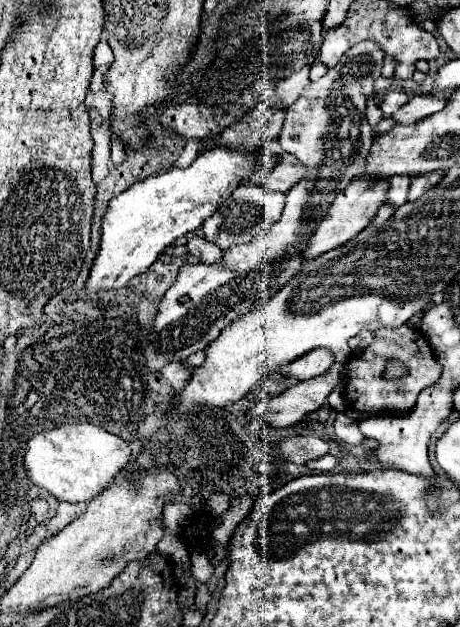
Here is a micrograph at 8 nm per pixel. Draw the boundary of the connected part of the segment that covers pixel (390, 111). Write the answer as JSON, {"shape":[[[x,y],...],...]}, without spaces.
{"shape":[[[388,91],[382,101],[380,101],[380,111],[386,117],[392,117],[396,113],[396,109],[400,109],[400,105],[404,105],[408,101],[408,95],[402,91]]]}

